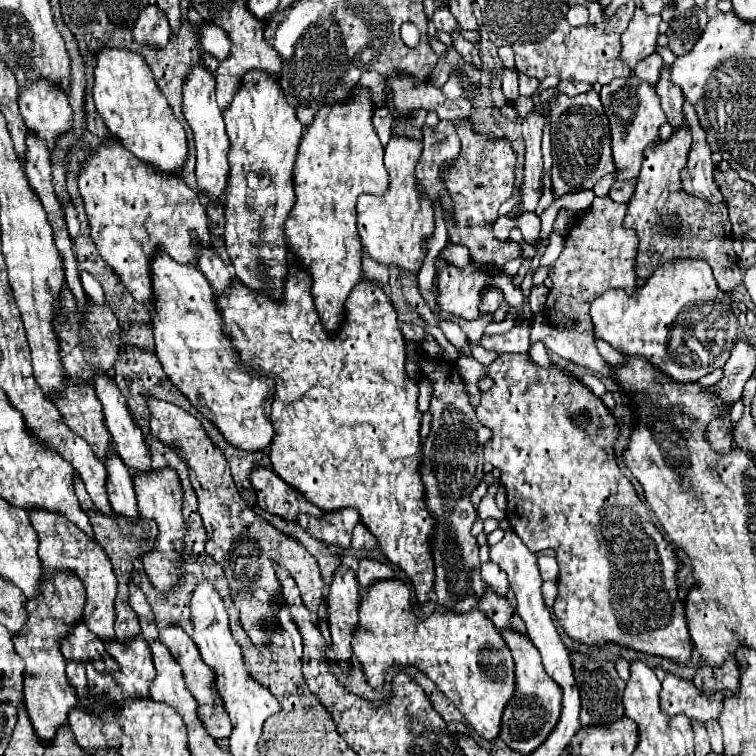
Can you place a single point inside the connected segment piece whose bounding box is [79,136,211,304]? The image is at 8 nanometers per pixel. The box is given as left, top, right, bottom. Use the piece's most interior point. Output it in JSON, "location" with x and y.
{"location":[134,213]}

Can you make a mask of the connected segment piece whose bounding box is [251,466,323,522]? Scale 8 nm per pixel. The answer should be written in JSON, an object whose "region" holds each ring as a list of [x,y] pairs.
{"region":[[[259,466],[251,472],[251,482],[257,490],[259,508],[267,510],[273,516],[279,516],[287,522],[297,522],[299,514],[321,518],[323,512],[315,508],[303,494],[295,492],[289,484],[285,484],[271,468]]]}

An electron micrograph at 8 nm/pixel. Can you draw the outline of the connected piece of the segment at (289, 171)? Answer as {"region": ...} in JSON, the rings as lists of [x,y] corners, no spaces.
{"region":[[[249,70],[243,76],[243,84],[237,90],[231,106],[223,114],[227,136],[231,142],[229,150],[229,166],[231,176],[227,182],[227,194],[225,194],[225,248],[231,258],[231,264],[235,266],[235,278],[241,280],[243,286],[263,292],[271,296],[273,300],[283,298],[283,284],[287,278],[289,268],[289,250],[285,244],[283,226],[285,220],[295,204],[295,192],[293,192],[293,164],[299,148],[299,140],[303,134],[303,126],[295,116],[295,108],[285,100],[285,94],[281,86],[269,78],[265,72]]]}

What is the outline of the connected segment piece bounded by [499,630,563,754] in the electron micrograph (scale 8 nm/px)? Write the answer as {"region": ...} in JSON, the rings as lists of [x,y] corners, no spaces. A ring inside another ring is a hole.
{"region":[[[503,630],[503,640],[507,642],[513,660],[515,660],[515,696],[511,698],[509,706],[505,708],[503,714],[503,724],[501,724],[501,732],[499,738],[515,752],[519,754],[531,754],[535,748],[539,748],[547,736],[551,734],[551,730],[555,728],[555,724],[559,722],[561,716],[561,692],[559,692],[559,684],[555,684],[555,680],[551,680],[541,664],[541,656],[537,652],[537,648],[531,644],[529,636],[525,634],[517,634],[513,630]]]}

